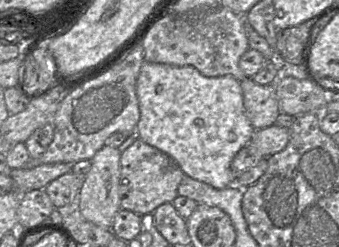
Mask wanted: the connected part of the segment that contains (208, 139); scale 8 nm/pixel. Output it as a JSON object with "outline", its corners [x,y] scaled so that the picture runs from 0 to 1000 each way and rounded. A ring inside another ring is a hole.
{"outline":[[[425,247],[404,316],[401,372],[413,445],[413,482],[401,518],[401,538],[410,563],[499,628],[525,660],[543,704],[569,725],[596,733],[637,765],[664,765],[676,753],[693,749],[699,709],[681,684],[684,648],[693,628],[740,571],[752,534],[752,522],[740,506],[723,457],[708,328],[681,304],[611,312],[590,296],[575,271],[558,263],[510,267]]]}

